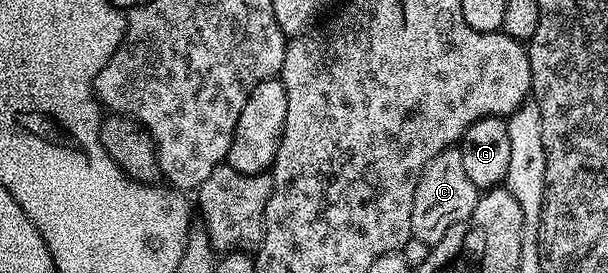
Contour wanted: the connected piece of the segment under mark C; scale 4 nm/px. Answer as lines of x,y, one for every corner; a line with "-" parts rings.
460,148
444,149
421,173
415,187
415,203
411,203
412,240
437,245
455,227
455,223
466,221
475,211
479,190
463,171
463,155

